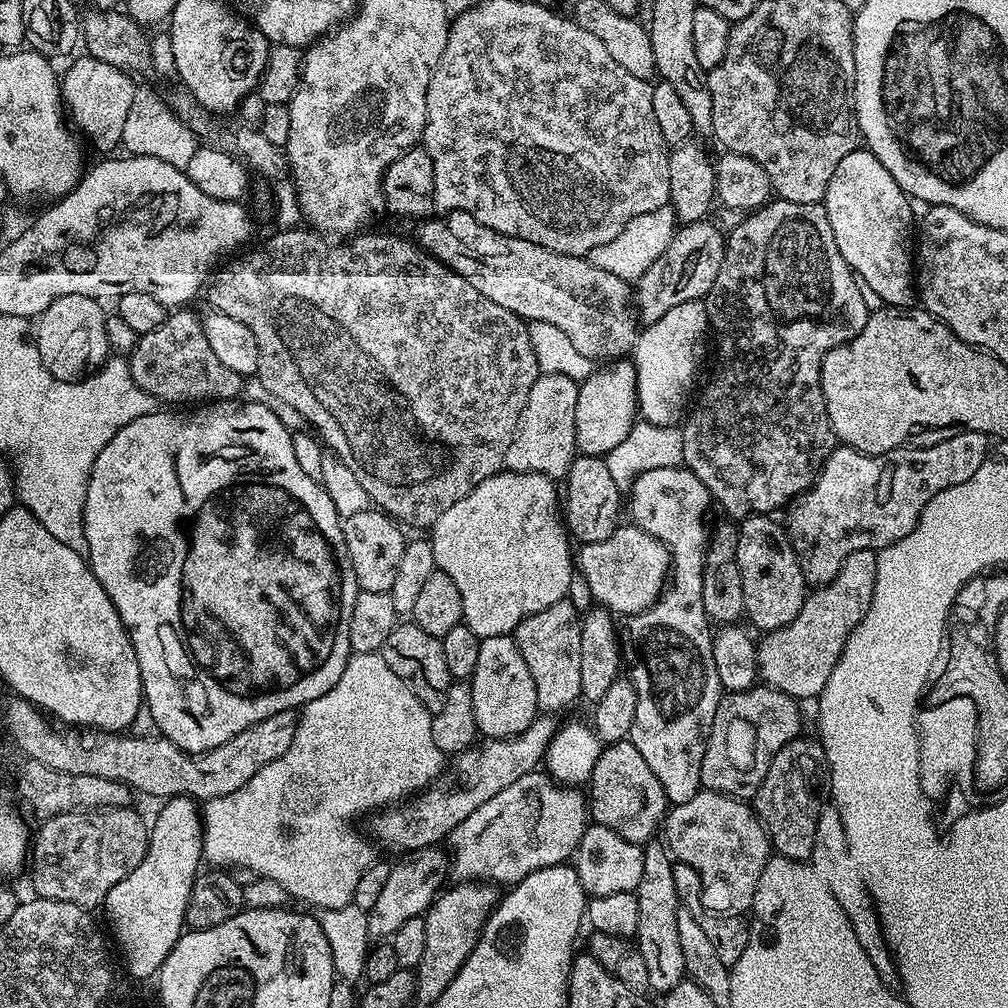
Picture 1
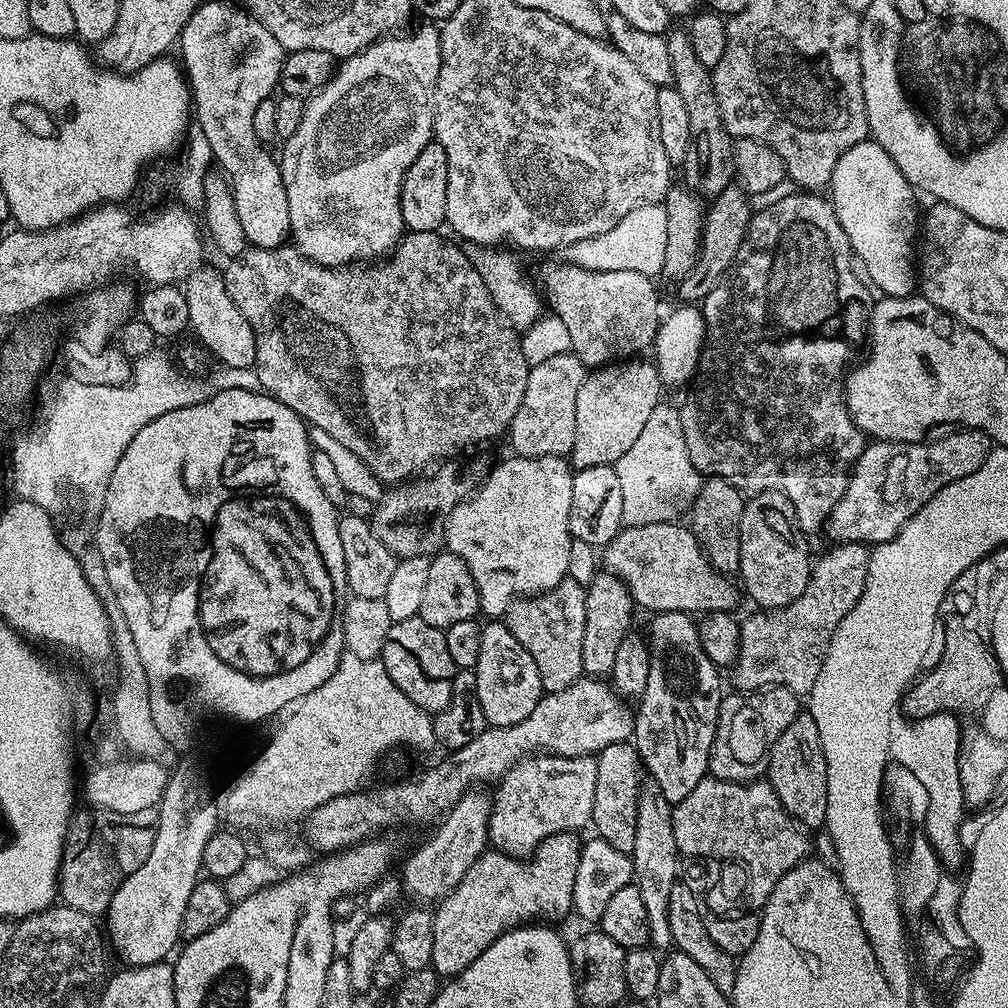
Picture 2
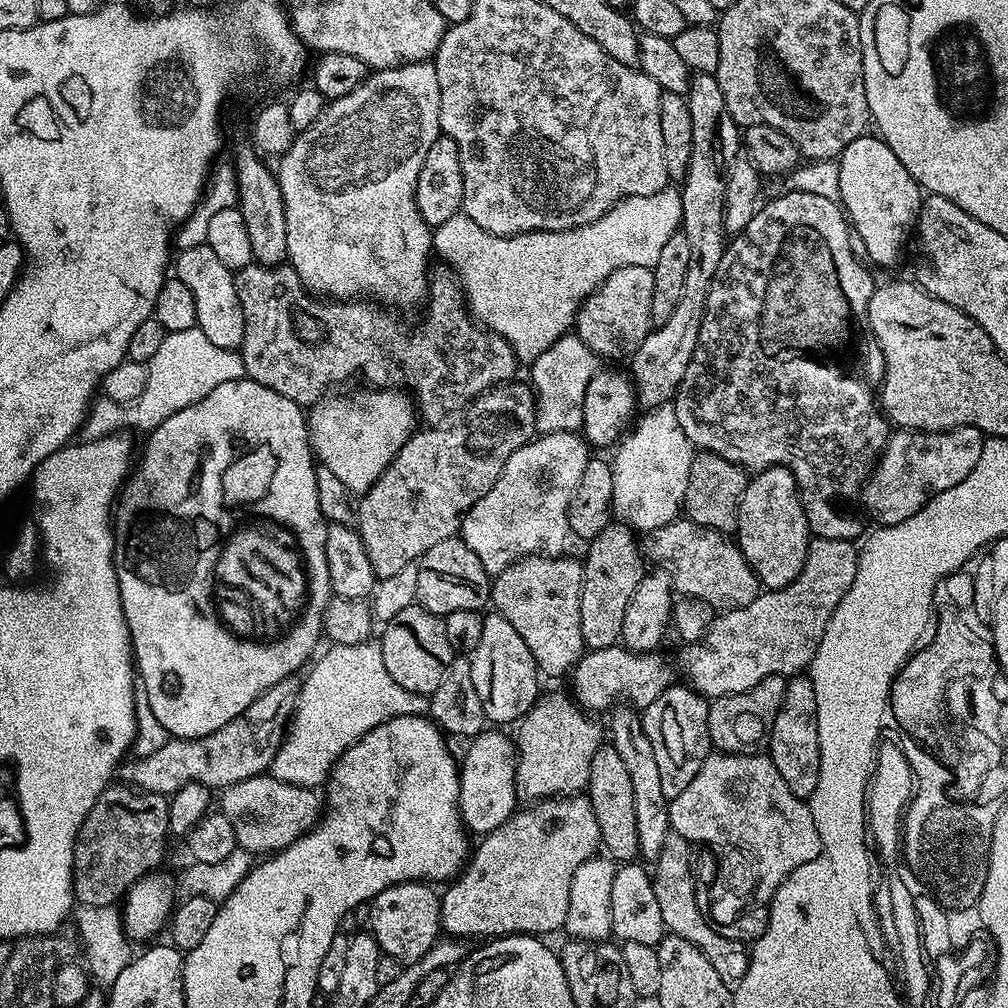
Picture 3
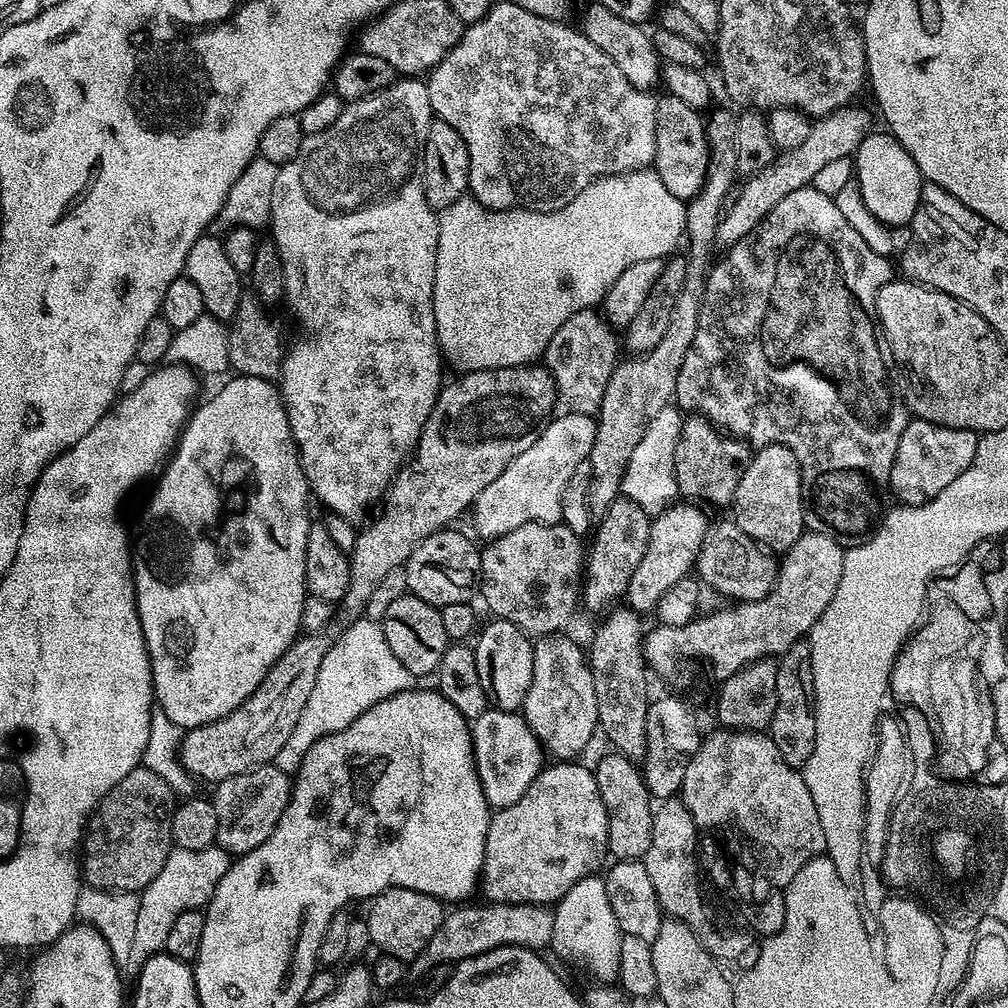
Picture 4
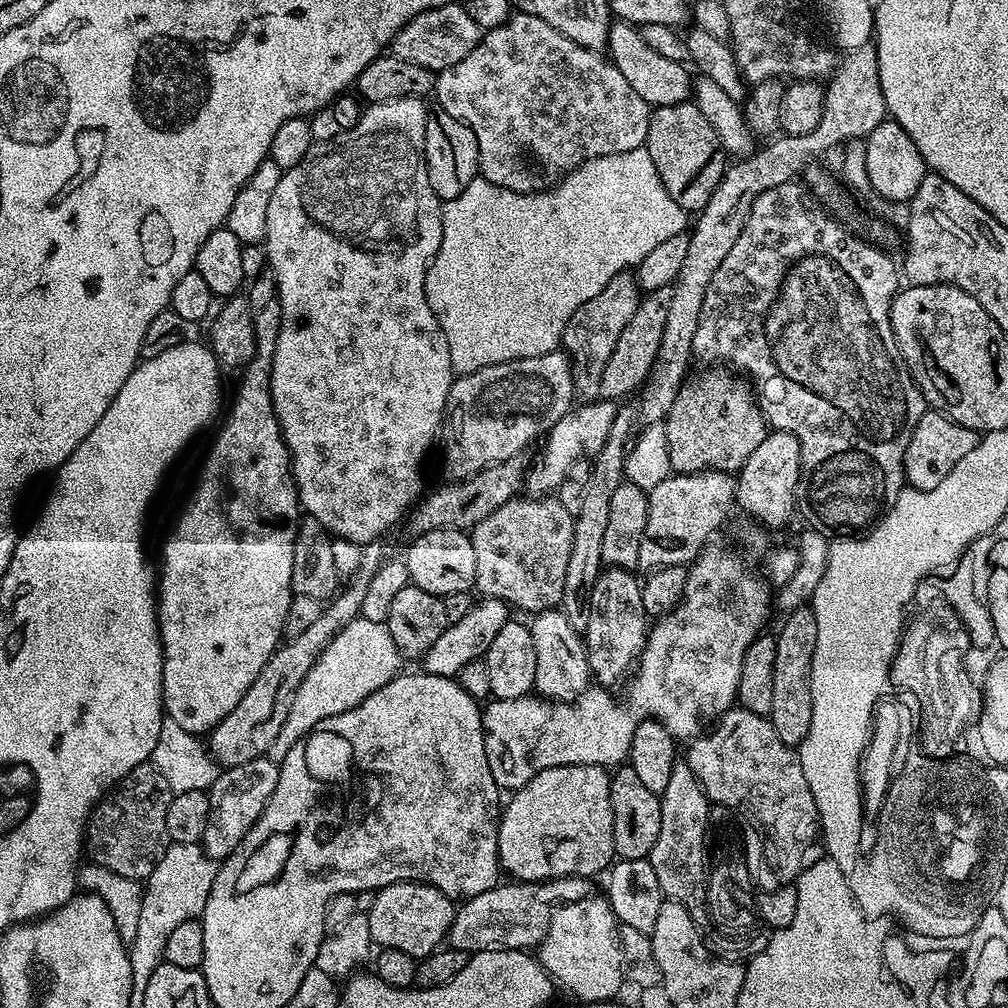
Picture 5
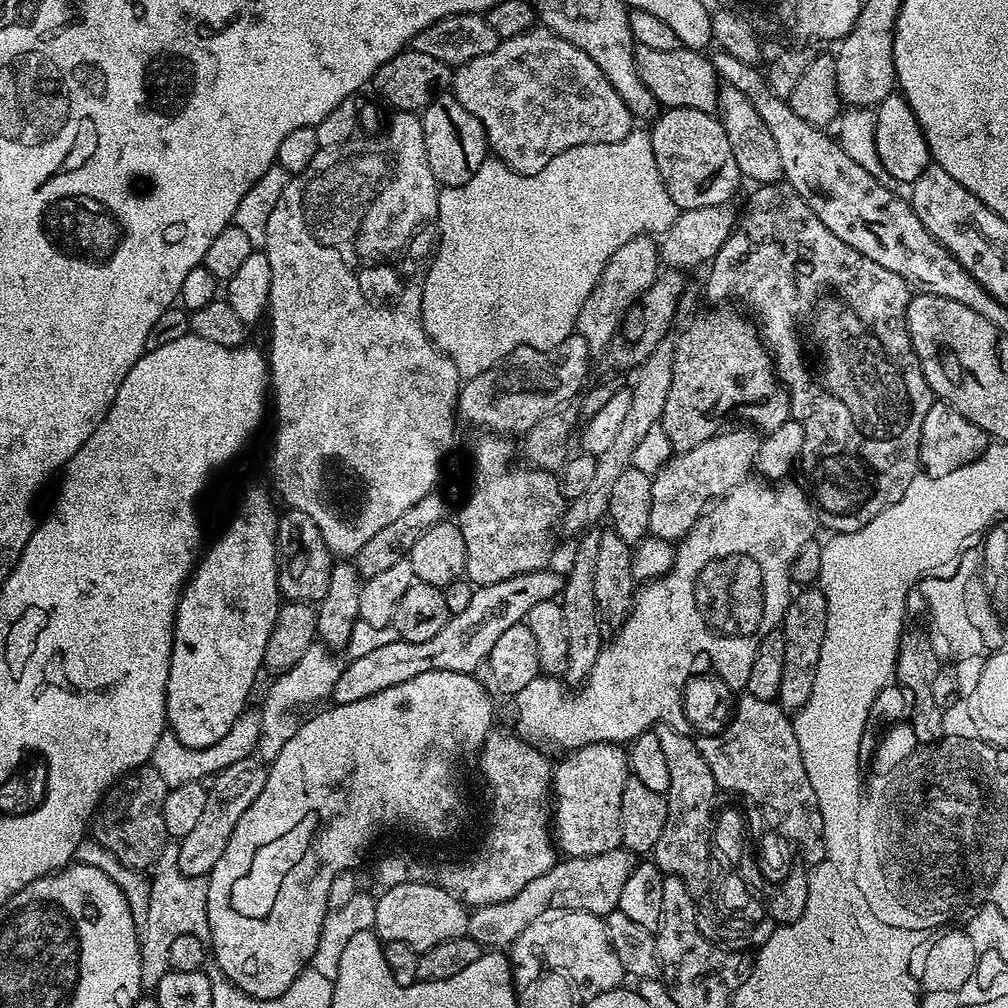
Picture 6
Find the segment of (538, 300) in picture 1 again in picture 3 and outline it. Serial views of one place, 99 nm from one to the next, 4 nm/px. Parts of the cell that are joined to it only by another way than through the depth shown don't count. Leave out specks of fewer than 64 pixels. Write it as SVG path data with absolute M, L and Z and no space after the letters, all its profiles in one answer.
M626 266L614 270L610 278L606 278L592 295L585 298L580 309L576 311L575 335L580 337L590 350L596 352L597 357L608 360L620 360L631 357L635 348L643 342L653 327L652 315L650 314L650 302L654 299L654 274L646 266Z

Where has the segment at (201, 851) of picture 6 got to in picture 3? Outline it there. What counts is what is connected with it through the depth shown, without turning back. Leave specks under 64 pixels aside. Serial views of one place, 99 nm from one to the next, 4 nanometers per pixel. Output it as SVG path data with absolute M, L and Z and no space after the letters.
M271 774L246 778L223 789L219 811L230 818L237 845L253 854L271 854L290 846L299 836L312 829L322 815L322 796L311 788L297 788Z

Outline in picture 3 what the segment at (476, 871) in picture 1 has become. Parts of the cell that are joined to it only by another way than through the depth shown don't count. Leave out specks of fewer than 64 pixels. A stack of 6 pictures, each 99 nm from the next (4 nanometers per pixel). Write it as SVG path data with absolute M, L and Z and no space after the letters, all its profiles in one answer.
M560 692L541 695L536 705L518 722L514 732L516 757L516 795L524 802L539 802L549 798L559 798L580 794L588 787L590 778L590 758L594 758L602 743L602 728L595 724L593 717L576 703L571 695Z

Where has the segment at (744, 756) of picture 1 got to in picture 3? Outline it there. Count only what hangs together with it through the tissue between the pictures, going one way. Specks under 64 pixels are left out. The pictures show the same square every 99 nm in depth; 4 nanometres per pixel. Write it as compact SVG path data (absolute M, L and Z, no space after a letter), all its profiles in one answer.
M771 676L758 686L742 694L715 697L708 705L708 738L713 749L721 752L751 753L765 743L772 723L784 701L786 680L782 676Z

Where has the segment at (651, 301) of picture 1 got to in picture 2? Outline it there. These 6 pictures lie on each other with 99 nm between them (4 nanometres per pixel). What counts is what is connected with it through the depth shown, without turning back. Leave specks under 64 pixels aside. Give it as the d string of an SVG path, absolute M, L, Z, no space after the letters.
M733 182L727 188L722 189L707 205L696 264L678 282L680 296L684 299L681 301L703 301L734 262L734 258L738 254L738 246L742 246L742 238L746 238L748 224L754 215L754 208L748 205L748 200L750 201L749 193L745 192L739 183Z

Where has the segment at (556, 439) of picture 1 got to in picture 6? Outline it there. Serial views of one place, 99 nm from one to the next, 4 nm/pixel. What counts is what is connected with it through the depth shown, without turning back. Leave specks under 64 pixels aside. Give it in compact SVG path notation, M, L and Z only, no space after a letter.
M651 235L630 238L630 242L618 246L618 250L610 254L610 262L606 262L590 298L582 302L576 319L576 332L586 338L589 353L603 353L607 349L608 343L618 335L625 314L638 303L643 292L650 290L661 268L660 249Z

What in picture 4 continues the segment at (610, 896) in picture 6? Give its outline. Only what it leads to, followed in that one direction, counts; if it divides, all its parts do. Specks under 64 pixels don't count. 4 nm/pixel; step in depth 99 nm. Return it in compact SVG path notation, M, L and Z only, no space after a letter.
M491 902L481 904L482 906L474 906L475 904L464 904L455 908L458 908L454 911L452 909L445 915L442 923L439 924L438 930L434 932L432 938L430 938L430 942L427 943L426 946L423 947L418 955L413 959L408 966L408 976L409 979L416 982L424 978L425 974L429 972L434 966L444 965L444 964L457 964L464 961L466 958L477 957L478 954L488 953L492 949L505 948L508 945L518 946L519 948L530 948L533 950L542 950L546 948L552 940L550 928L550 914L549 911L542 906L530 905L530 904L493 904Z

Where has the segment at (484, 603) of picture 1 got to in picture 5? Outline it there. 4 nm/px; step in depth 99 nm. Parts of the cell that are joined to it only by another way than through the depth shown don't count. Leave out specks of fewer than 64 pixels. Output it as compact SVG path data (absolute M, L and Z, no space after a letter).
M597 398L591 402L581 403L579 406L569 410L547 432L540 457L534 460L534 463L529 467L526 488L532 491L529 493L533 497L540 498L545 494L555 493L564 480L565 474L570 470L570 466L574 466L580 460L589 459L595 456L598 450L602 450L602 446L610 434L610 426L614 426L614 418L618 411L617 401Z

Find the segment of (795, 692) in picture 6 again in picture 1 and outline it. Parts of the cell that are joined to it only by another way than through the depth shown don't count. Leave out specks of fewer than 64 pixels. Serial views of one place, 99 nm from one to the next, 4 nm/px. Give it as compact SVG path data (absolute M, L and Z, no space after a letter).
M805 738L792 740L770 762L754 797L754 811L766 830L771 851L790 860L811 861L822 801L816 797L818 748Z

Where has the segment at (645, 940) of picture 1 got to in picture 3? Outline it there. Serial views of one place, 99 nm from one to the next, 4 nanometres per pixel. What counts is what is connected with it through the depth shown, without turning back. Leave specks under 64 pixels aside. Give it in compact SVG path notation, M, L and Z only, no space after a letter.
M639 711L611 713L612 721L606 724L606 732L610 737L610 743L626 766L630 774L630 783L634 786L634 815L638 818L638 846L640 856L645 861L654 862L670 835L668 823L668 799L662 794L662 777L658 771L658 762L654 758L654 746L650 746L650 738L646 734Z

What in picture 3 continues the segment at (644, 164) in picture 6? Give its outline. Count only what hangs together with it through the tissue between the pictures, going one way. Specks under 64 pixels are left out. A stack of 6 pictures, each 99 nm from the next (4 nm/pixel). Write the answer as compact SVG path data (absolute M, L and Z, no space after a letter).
M669 186L660 192L654 194L646 194L645 196L628 196L624 200L619 200L607 214L600 220L594 220L589 224L583 224L577 228L570 230L562 230L561 232L523 232L517 236L495 236L486 230L482 230L482 226L478 226L478 222L474 222L469 216L457 214L454 218L449 218L447 222L435 225L432 233L432 247L435 255L441 256L443 263L456 273L456 278L460 282L460 288L464 291L464 303L477 324L485 327L488 331L498 334L506 340L512 347L517 361L521 365L531 365L532 361L538 358L538 354L542 354L546 350L550 350L550 346L557 340L559 336L565 335L576 323L576 311L580 309L585 298L592 295L600 284L606 278L610 278L610 274L614 274L614 270L625 268L626 266L646 266L652 269L658 262L662 251L662 245L682 228L682 202L680 201L680 193L675 187Z

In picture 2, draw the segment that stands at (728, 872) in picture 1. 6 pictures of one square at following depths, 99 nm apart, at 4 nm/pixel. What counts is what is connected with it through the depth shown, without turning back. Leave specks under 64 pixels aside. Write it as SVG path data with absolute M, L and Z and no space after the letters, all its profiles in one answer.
M707 775L682 798L672 809L672 821L674 822L674 842L676 851L681 857L704 856L711 858L717 855L741 856L748 860L749 867L753 871L755 884L755 906L763 909L764 904L770 898L774 886L794 866L809 859L812 844L808 841L809 833L796 823L796 819L787 812L774 794L772 785L767 779L757 778L751 782L737 782L734 780L719 780L714 775Z

